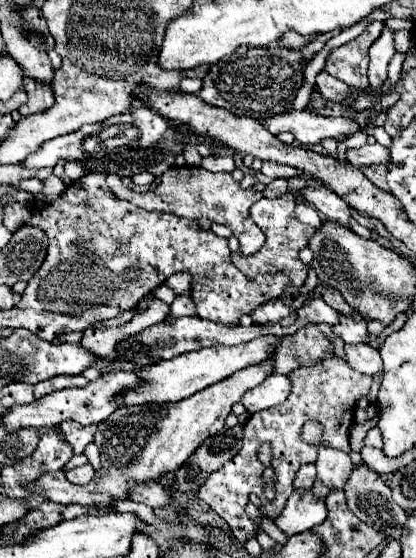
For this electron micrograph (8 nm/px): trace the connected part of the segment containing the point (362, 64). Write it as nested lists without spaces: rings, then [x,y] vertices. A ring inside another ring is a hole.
[[[372,21],[362,35],[352,39],[346,45],[340,45],[330,51],[326,57],[326,67],[328,73],[350,87],[364,89],[368,87],[368,49],[370,45],[380,37],[384,23],[382,21]]]

